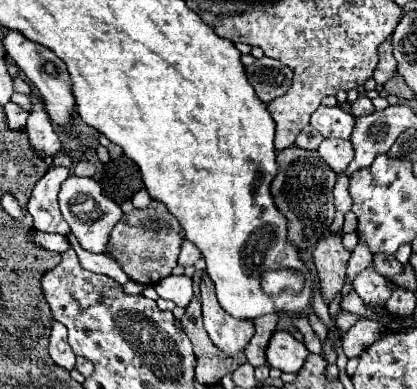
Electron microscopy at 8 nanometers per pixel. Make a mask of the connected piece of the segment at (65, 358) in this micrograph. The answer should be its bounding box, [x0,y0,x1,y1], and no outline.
[48,320,76,370]

